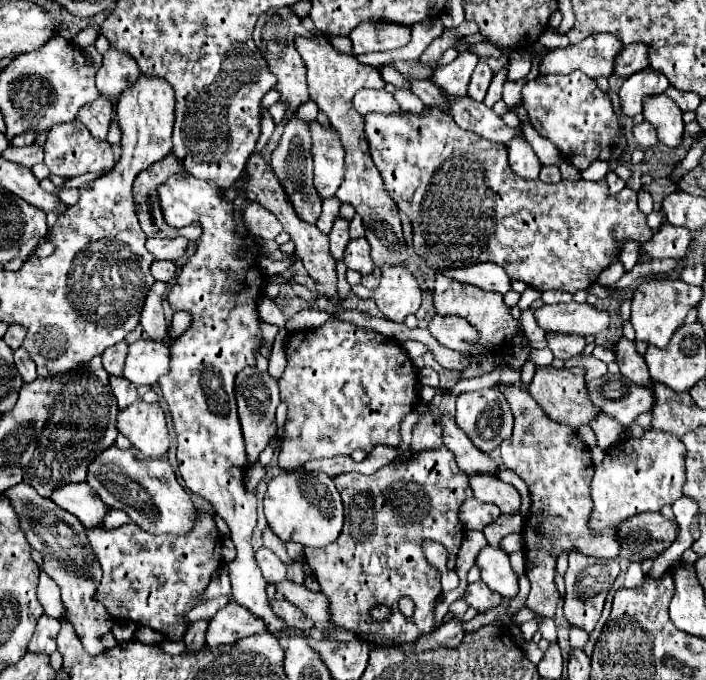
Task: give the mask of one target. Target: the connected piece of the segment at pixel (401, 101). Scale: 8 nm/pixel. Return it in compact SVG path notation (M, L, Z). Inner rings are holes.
M396 89L394 91L394 99L398 101L398 105L404 109L404 111L410 111L410 113L422 113L424 109L424 103L410 91L410 89Z

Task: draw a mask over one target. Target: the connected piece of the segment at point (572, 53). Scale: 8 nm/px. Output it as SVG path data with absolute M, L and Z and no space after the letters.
M600 33L594 37L586 37L576 45L568 45L564 49L552 49L542 65L540 73L572 73L580 69L590 79L610 77L614 73L614 57L624 49L618 37L610 33Z

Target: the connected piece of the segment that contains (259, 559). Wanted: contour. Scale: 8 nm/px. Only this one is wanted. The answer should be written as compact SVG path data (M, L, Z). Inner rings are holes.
M260 547L256 551L256 563L262 569L262 577L266 579L266 583L278 583L284 581L286 575L286 565L266 547Z

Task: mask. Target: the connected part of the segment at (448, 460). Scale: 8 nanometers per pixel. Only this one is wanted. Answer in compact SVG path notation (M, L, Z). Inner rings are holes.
M430 449L414 453L406 463L392 463L374 475L360 473L342 473L334 477L336 489L342 495L344 503L344 527L338 541L330 543L322 549L304 549L304 557L308 567L312 569L316 581L320 583L322 593L330 599L334 625L350 629L360 639L368 641L374 647L400 647L406 643L418 641L422 633L430 633L434 629L434 607L442 593L440 589L440 573L432 567L422 555L422 541L434 539L440 541L450 557L448 569L454 569L456 553L464 539L462 523L458 521L458 509L466 499L468 475L462 473L454 461L454 453L450 449ZM402 597L410 597L416 605L412 617L404 617L398 609L398 601ZM378 605L386 605L392 613L388 621L376 621L370 611Z

